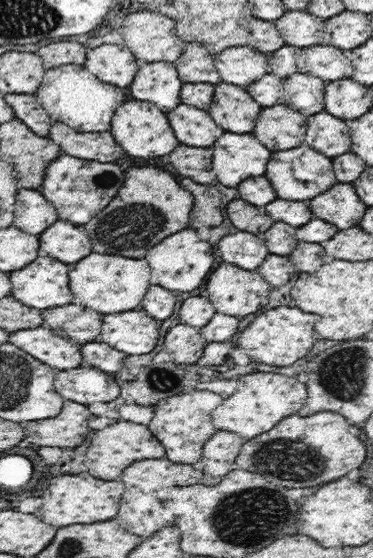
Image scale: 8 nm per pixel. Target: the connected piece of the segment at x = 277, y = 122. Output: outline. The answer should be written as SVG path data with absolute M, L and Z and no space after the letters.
M278 103L263 108L251 134L270 151L286 151L304 145L308 118L286 104Z

